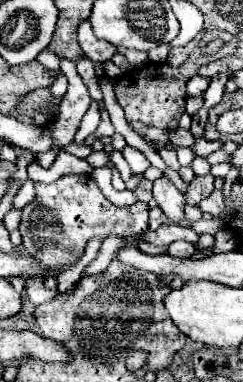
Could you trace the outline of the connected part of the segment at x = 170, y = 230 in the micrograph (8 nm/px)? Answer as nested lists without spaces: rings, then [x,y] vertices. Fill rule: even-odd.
[[[164,222],[158,230],[148,230],[146,234],[140,236],[140,240],[148,242],[148,244],[156,244],[160,246],[160,242],[176,242],[176,240],[186,240],[186,242],[198,242],[198,234],[186,226],[180,226],[180,224],[170,224],[170,222]]]

